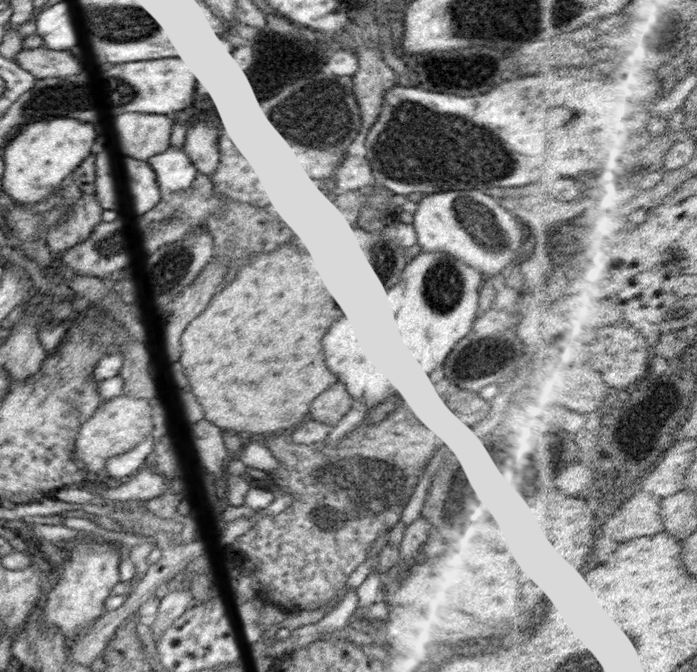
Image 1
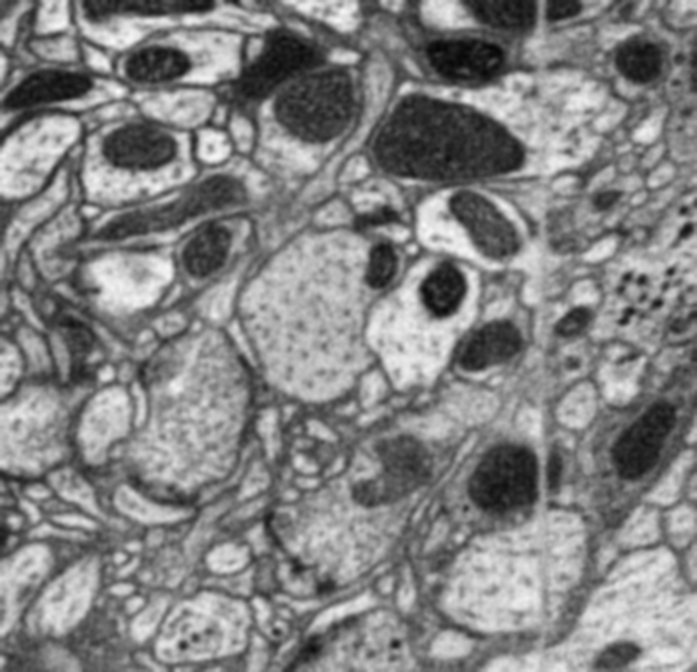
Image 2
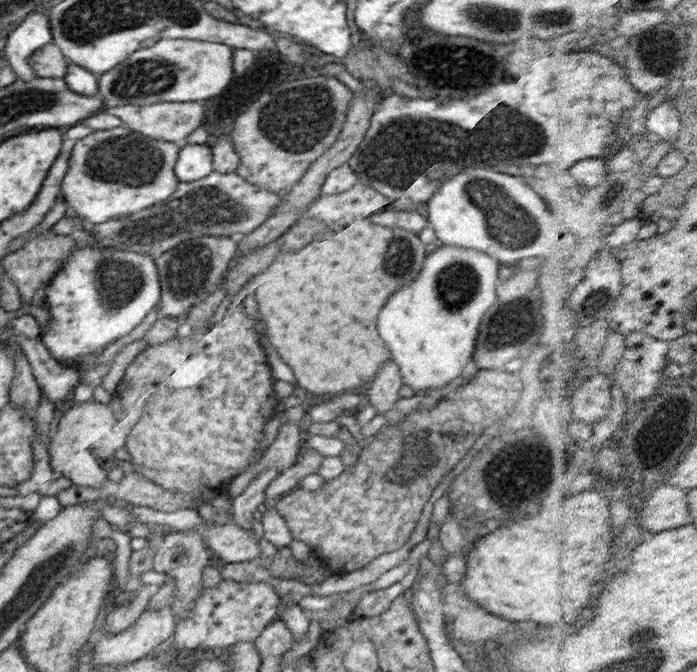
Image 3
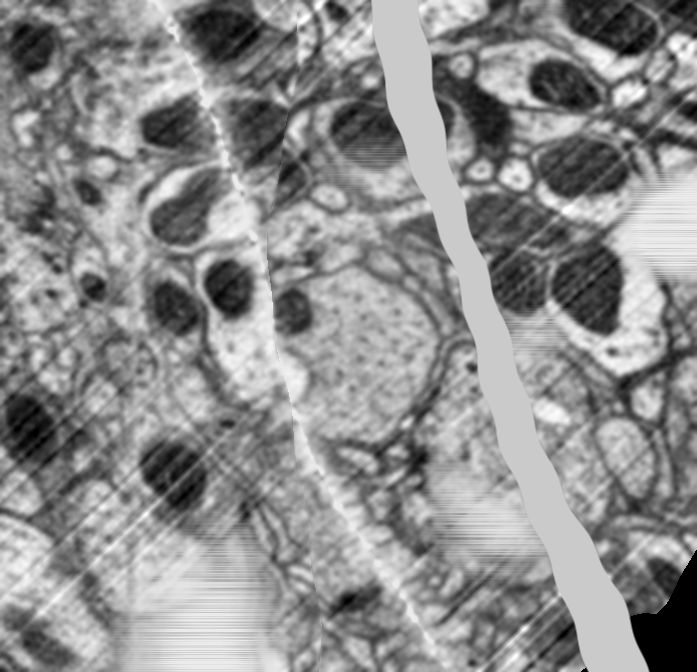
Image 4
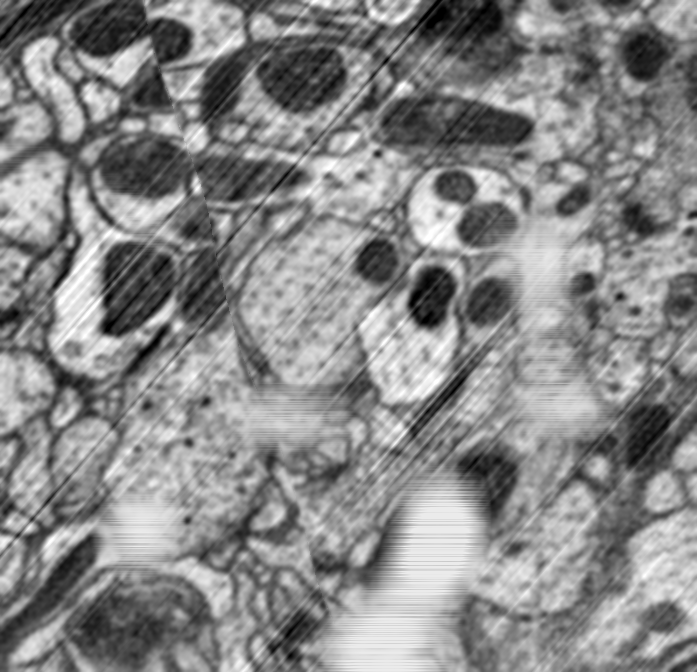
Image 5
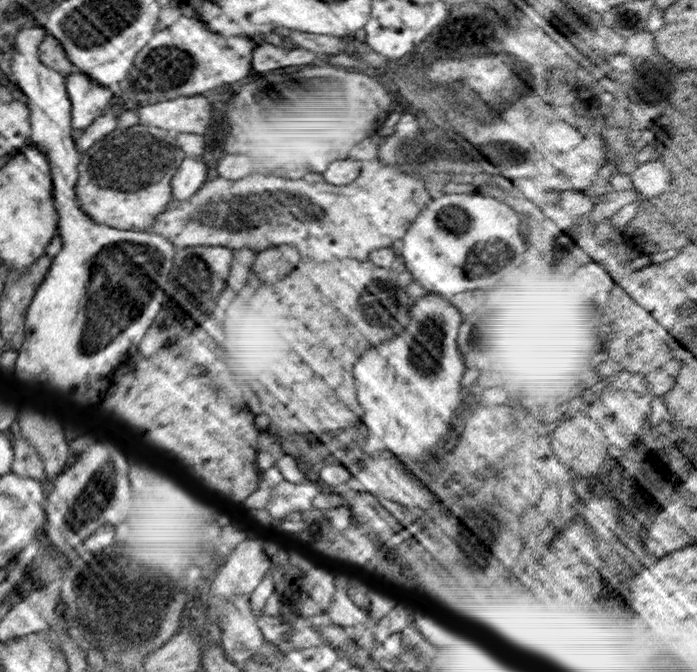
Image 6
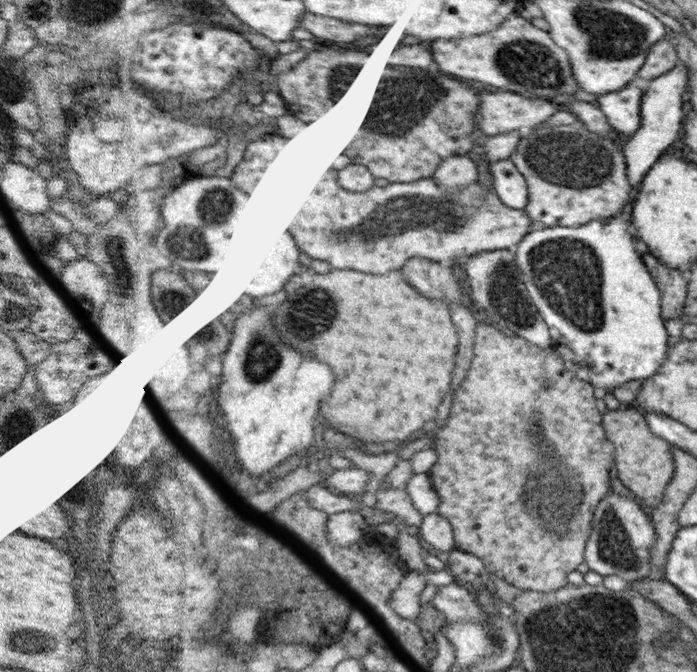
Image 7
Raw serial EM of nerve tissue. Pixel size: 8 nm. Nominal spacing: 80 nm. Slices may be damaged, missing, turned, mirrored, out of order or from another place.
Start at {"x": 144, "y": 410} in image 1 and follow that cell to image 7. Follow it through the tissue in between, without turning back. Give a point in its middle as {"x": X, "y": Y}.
{"x": 642, "y": 462}

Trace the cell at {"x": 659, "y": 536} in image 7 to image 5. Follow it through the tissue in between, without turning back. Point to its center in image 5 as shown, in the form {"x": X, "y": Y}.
{"x": 30, "y": 484}

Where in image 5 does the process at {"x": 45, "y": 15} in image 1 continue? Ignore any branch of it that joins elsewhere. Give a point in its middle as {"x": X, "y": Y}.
{"x": 37, "y": 60}

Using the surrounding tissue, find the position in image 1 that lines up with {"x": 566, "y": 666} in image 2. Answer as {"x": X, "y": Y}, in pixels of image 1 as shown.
{"x": 541, "y": 670}

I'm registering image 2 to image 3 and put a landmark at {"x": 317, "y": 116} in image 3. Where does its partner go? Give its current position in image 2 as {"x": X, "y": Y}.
{"x": 333, "y": 102}

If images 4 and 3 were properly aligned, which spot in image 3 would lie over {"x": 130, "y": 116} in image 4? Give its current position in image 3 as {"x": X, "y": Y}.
{"x": 564, "y": 125}

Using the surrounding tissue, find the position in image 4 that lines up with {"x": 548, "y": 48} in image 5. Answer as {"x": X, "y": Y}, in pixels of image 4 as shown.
{"x": 125, "y": 45}

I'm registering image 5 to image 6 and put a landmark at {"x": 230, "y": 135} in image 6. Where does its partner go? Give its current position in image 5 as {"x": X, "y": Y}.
{"x": 229, "y": 104}

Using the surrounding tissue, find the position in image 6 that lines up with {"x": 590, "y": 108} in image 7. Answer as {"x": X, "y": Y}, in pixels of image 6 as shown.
{"x": 113, "y": 106}

